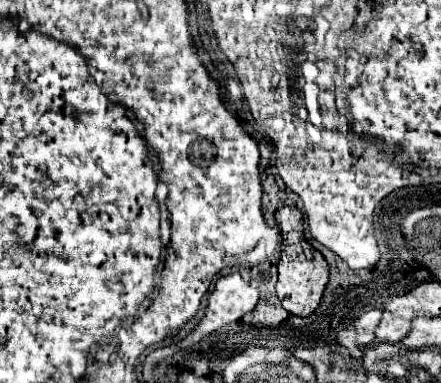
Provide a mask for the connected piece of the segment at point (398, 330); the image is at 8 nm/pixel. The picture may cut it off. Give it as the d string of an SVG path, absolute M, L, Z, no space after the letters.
M383 315L383 321L379 323L375 331L375 341L387 341L387 343L399 343L407 333L411 331L411 321L403 317Z

